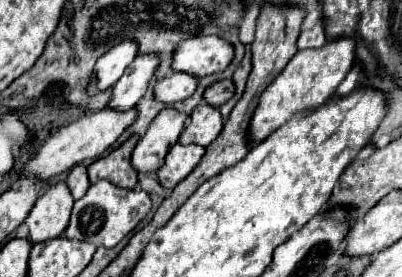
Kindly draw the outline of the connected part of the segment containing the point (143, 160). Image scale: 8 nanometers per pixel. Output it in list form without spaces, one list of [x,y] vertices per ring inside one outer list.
[[[162,109],[154,121],[150,123],[146,135],[138,141],[136,149],[132,151],[132,167],[138,173],[152,173],[164,165],[164,159],[178,143],[178,137],[184,129],[182,113],[176,109]]]

